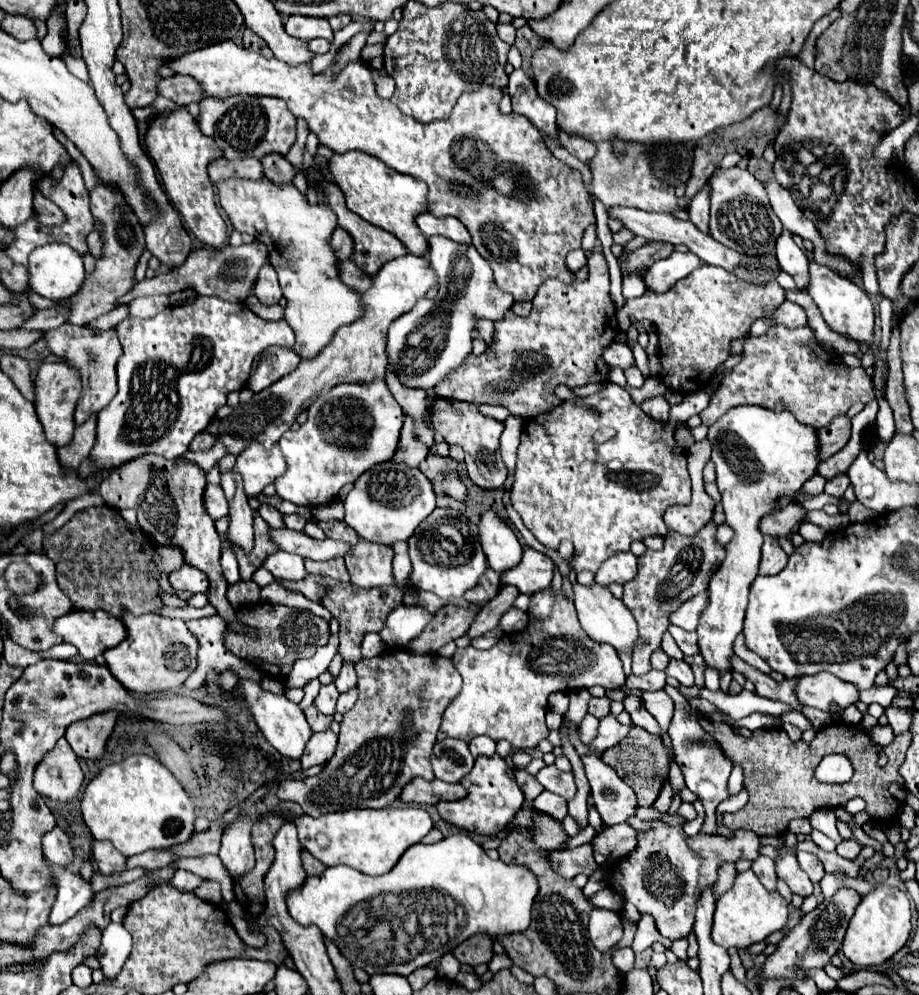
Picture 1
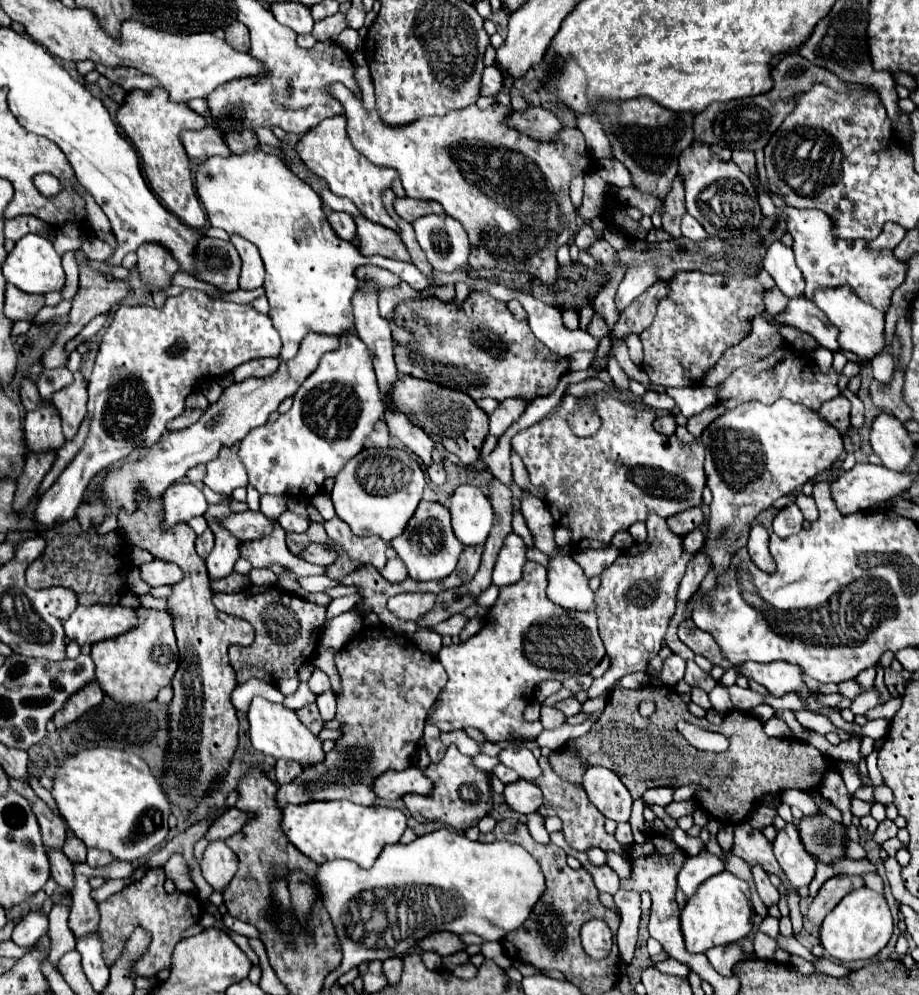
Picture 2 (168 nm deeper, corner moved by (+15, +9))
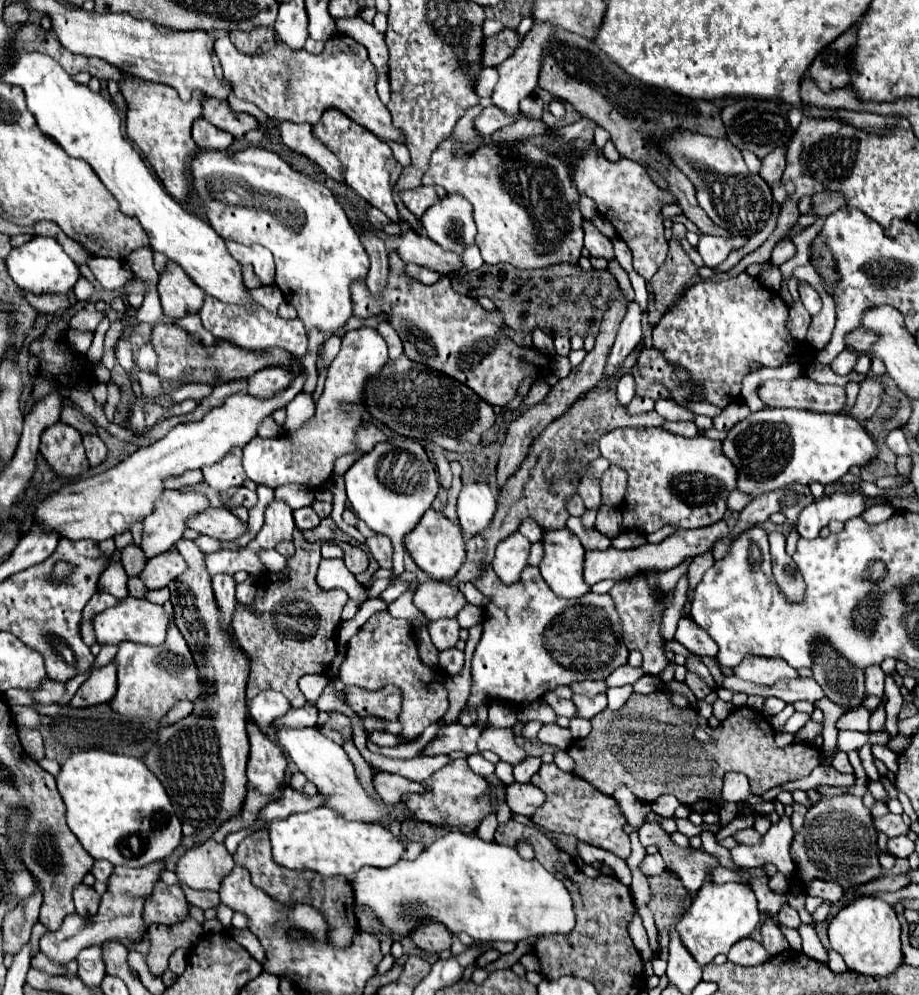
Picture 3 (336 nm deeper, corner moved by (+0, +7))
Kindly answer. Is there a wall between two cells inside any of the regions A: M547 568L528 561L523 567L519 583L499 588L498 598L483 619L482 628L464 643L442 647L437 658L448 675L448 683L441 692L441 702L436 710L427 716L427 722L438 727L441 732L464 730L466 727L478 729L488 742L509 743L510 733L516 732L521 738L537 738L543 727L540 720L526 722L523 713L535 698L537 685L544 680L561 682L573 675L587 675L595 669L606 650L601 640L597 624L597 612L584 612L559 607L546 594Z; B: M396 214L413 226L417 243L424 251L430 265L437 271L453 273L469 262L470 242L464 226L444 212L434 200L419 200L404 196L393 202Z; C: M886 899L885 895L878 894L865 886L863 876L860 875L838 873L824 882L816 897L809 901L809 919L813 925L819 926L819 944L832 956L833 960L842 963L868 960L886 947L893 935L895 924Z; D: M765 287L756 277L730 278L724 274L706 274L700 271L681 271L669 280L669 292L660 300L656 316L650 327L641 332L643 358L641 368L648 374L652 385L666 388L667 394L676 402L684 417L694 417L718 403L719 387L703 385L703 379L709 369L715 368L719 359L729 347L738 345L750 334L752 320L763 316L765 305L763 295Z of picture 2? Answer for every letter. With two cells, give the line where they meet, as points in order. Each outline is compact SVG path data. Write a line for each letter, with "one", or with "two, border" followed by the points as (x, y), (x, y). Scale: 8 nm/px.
A: one
B: two, border (443, 213), (422, 214), (411, 223)
C: two, border (865, 886), (848, 892), (825, 915), (820, 926)
D: two, border (702, 384), (682, 387), (668, 386), (666, 388)

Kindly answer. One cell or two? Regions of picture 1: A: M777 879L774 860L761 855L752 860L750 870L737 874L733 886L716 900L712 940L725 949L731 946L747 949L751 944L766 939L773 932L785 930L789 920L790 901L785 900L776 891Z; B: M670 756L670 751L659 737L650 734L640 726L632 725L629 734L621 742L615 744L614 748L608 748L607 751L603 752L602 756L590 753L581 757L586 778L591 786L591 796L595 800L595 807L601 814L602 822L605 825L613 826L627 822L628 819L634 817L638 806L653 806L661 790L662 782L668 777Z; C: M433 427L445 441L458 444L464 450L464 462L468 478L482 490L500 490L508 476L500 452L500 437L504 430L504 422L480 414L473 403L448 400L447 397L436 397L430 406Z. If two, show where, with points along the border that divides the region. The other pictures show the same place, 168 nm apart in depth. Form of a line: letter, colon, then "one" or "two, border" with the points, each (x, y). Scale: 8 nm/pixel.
A: two, border (750, 870), (769, 890), (775, 891)
B: two, border (601, 756), (601, 760), (609, 765), (634, 792), (638, 805)
C: one

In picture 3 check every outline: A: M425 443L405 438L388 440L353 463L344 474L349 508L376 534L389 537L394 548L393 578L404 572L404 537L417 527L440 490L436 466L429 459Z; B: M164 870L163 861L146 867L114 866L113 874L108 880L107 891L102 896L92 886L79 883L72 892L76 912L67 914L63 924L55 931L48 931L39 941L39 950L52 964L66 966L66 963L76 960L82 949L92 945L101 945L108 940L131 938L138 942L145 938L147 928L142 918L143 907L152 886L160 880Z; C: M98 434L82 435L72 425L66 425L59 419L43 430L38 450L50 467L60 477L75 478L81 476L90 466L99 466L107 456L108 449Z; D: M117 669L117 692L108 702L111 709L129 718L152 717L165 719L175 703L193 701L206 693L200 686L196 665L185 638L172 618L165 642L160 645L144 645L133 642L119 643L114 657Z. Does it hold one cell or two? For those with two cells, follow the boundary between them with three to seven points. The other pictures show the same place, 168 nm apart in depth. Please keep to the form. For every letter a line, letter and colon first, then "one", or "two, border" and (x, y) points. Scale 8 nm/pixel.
A: one
B: two, border (101, 896), (99, 907), (94, 914), (85, 916), (75, 912)
C: two, border (82, 435), (81, 442), (85, 449), (86, 459), (90, 465)
D: one

